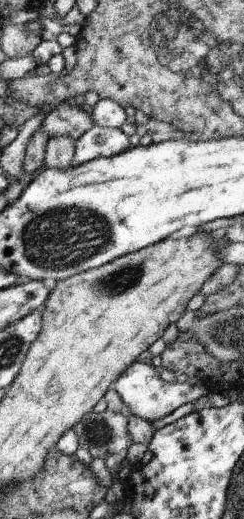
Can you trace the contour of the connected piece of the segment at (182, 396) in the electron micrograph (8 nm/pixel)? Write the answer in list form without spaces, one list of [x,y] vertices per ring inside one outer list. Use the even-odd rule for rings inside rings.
[[[136,361],[116,379],[114,389],[122,398],[126,409],[134,416],[151,423],[165,415],[170,415],[178,407],[186,405],[186,403],[195,403],[209,393],[206,387],[199,382],[195,385],[190,385],[187,381],[185,383],[177,383],[176,381],[167,383],[161,379],[157,370],[152,364],[148,365],[148,363]]]

